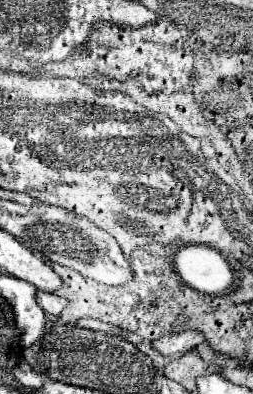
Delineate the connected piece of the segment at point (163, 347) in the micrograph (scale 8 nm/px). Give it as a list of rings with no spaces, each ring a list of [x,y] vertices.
[[[189,329],[189,331],[183,331],[179,335],[163,335],[161,339],[153,341],[151,347],[167,357],[173,353],[187,353],[187,351],[195,349],[201,341],[203,341],[203,335]]]

